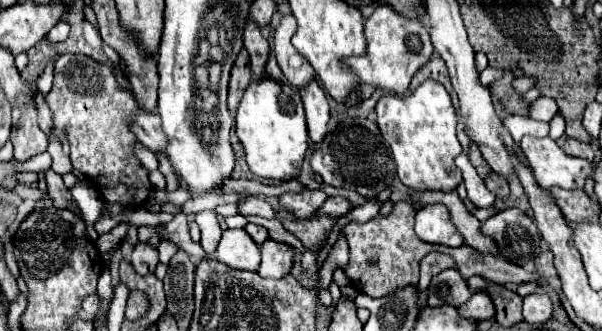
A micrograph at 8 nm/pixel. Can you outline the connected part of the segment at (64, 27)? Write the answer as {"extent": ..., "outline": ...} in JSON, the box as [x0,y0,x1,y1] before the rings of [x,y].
{"extent":[47,21,69,41],"outline":[[[59,21],[59,23],[47,33],[47,37],[49,37],[51,41],[65,41],[67,35],[69,35],[69,23],[67,23],[67,21]]]}

